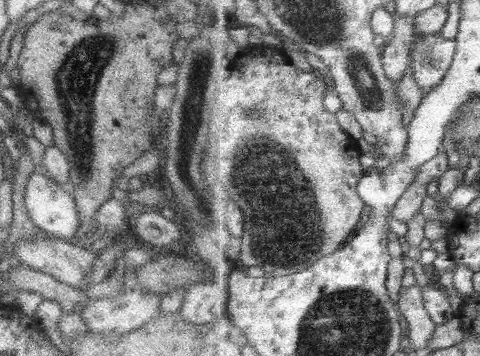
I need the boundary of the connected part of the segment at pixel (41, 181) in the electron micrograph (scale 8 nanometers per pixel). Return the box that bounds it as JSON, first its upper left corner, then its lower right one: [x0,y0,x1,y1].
[24,170,80,238]

